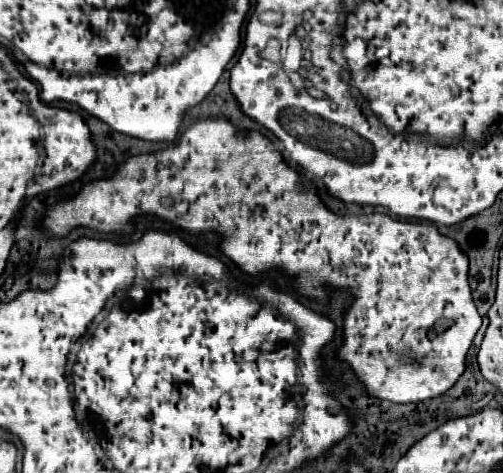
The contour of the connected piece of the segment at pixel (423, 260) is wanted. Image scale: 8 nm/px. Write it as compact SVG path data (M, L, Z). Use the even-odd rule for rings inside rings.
M202 118L198 122L194 122L180 138L180 144L178 146L172 146L172 148L166 148L162 152L156 152L156 154L142 154L142 156L134 156L134 158L128 158L112 178L106 178L106 180L96 180L96 182L90 182L88 186L82 188L82 192L78 194L78 198L70 200L70 202L60 202L56 206L52 206L46 214L46 220L44 220L44 228L52 234L52 236L64 236L68 234L68 230L76 228L76 226L88 226L88 228L96 228L96 230L102 230L102 232L130 232L132 230L132 220L134 216L138 214L154 214L174 226L180 226L188 232L196 232L196 234L202 234L202 232L218 232L222 236L222 244L220 244L220 250L234 262L238 264L244 272L248 274L258 274L258 272L264 272L268 268L282 268L286 270L290 276L296 276L296 288L298 292L318 300L318 302L326 302L328 298L328 288L346 288L354 294L354 304L350 308L350 312L346 314L344 318L344 344L340 348L340 360L348 362L354 372L358 374L358 378L366 384L366 390L370 396L376 396L376 398L382 398L382 400L390 400L390 402L398 402L398 404L404 404L404 402L422 402L422 400L428 400L428 398L436 398L440 394L444 394L446 390L450 390L456 380L462 376L464 368L466 368L466 354L472 346L472 340L476 336L476 332L480 330L482 326L482 318L474 306L474 300L472 300L472 294L470 294L470 286L468 286L468 258L460 252L458 244L446 236L442 236L436 226L427 224L422 221L408 221L403 219L394 219L389 214L381 212L370 212L366 214L366 218L360 218L360 214L346 214L348 216L348 222L346 222L346 216L340 216L340 214L334 214L330 212L322 202L320 198L316 196L316 188L306 180L302 178L296 170L292 170L280 156L280 152L258 132L252 132L252 134L244 134L240 132L238 128L234 128L230 122L226 122L224 118Z

